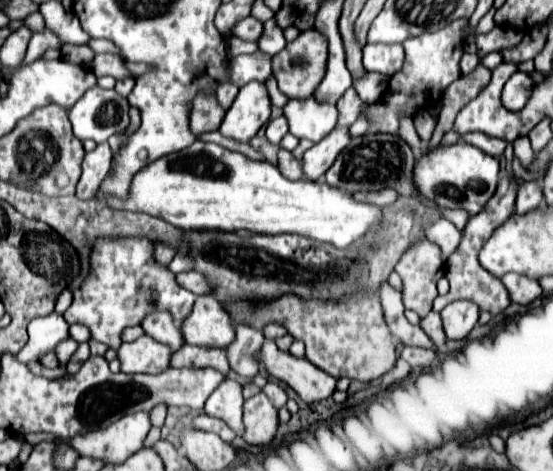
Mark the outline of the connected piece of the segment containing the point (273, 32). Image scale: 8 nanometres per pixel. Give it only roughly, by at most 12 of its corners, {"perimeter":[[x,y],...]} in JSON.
{"perimeter":[[274,19],[264,23],[258,41],[264,53],[276,55],[284,49],[282,29]]}

